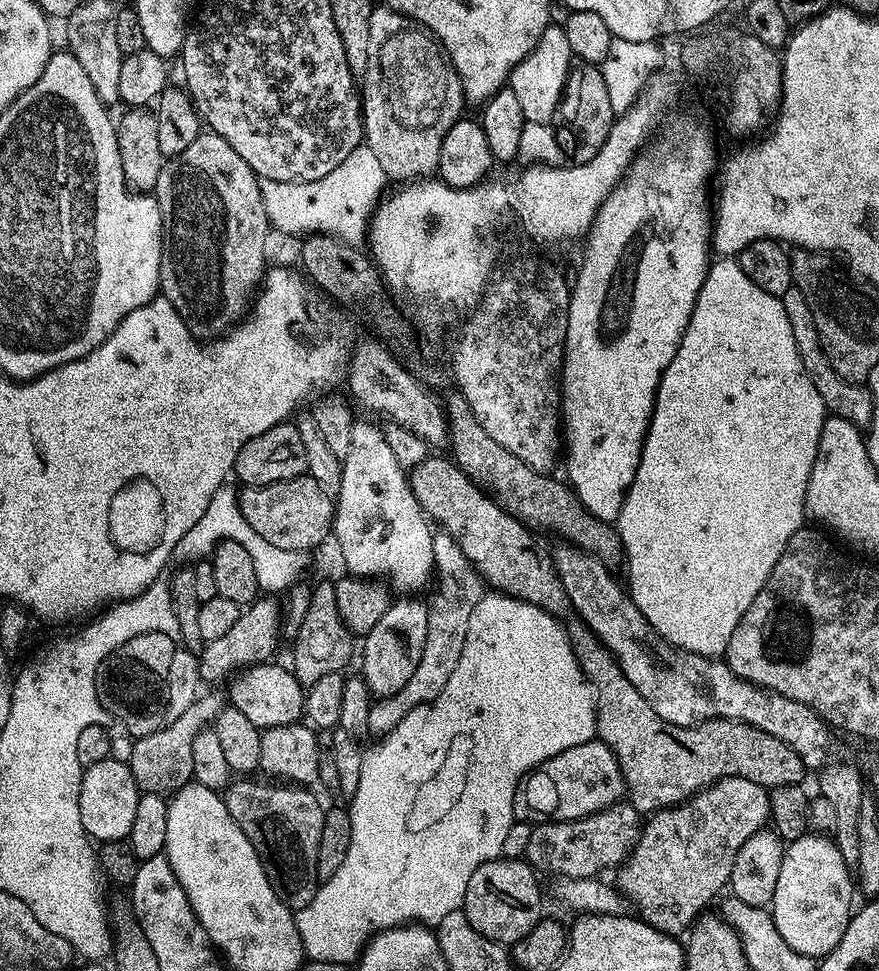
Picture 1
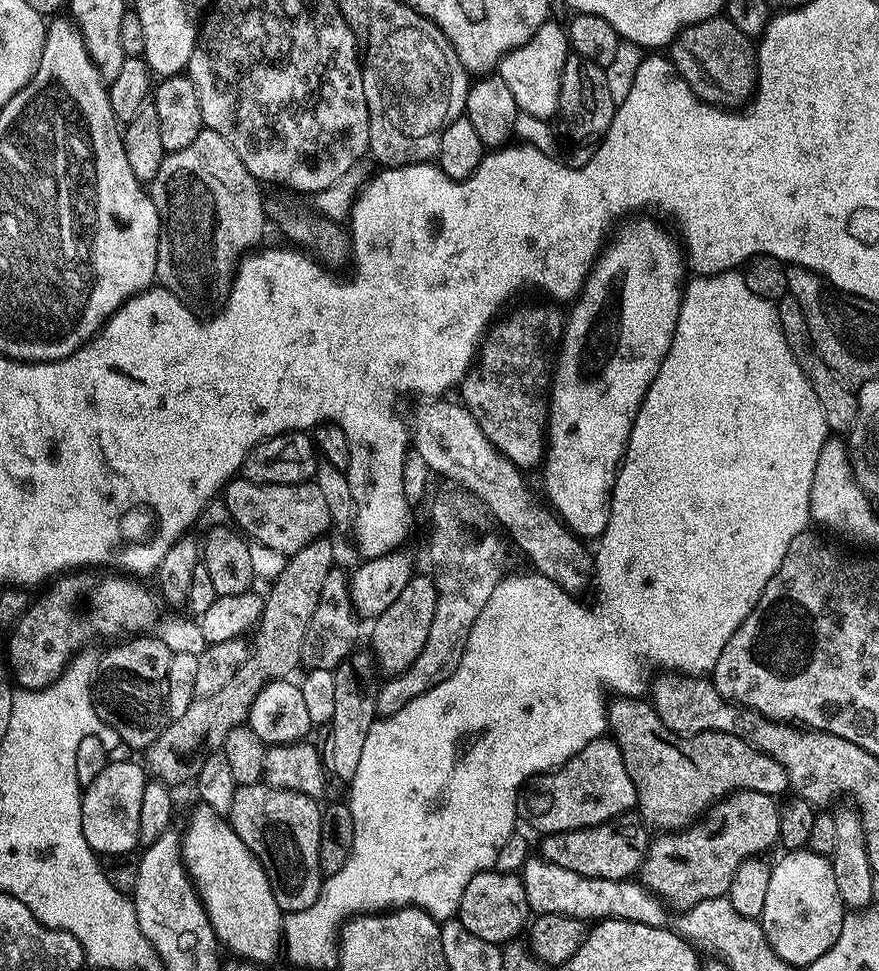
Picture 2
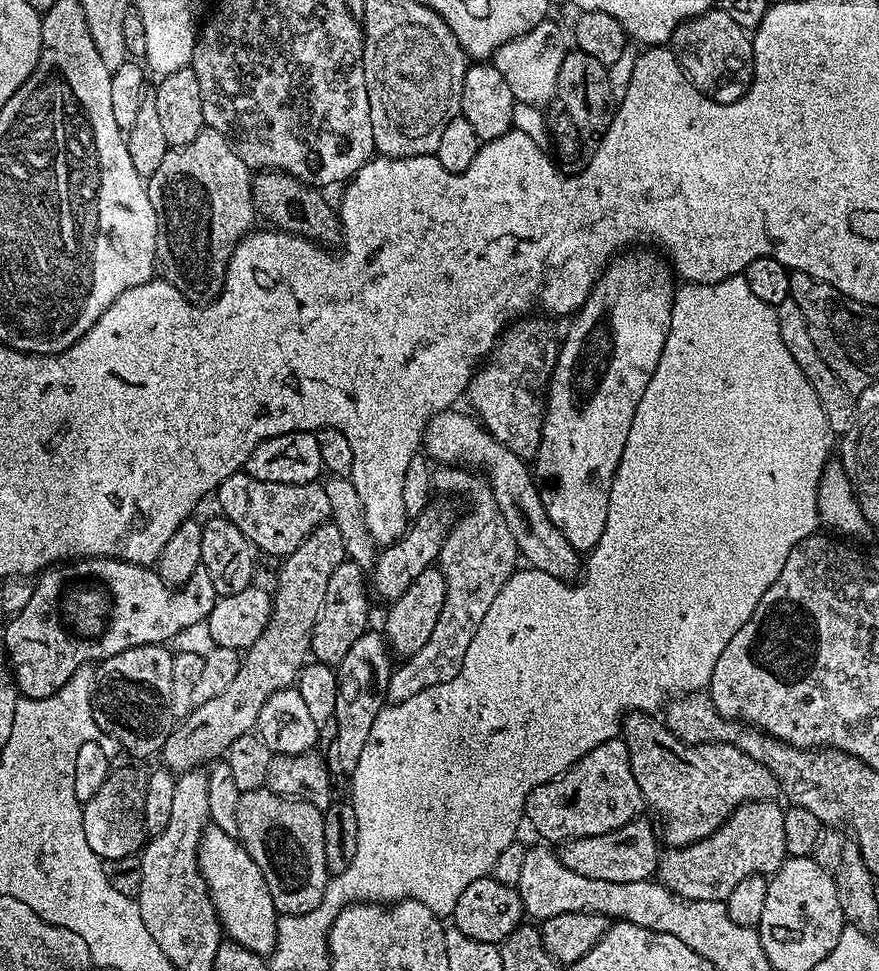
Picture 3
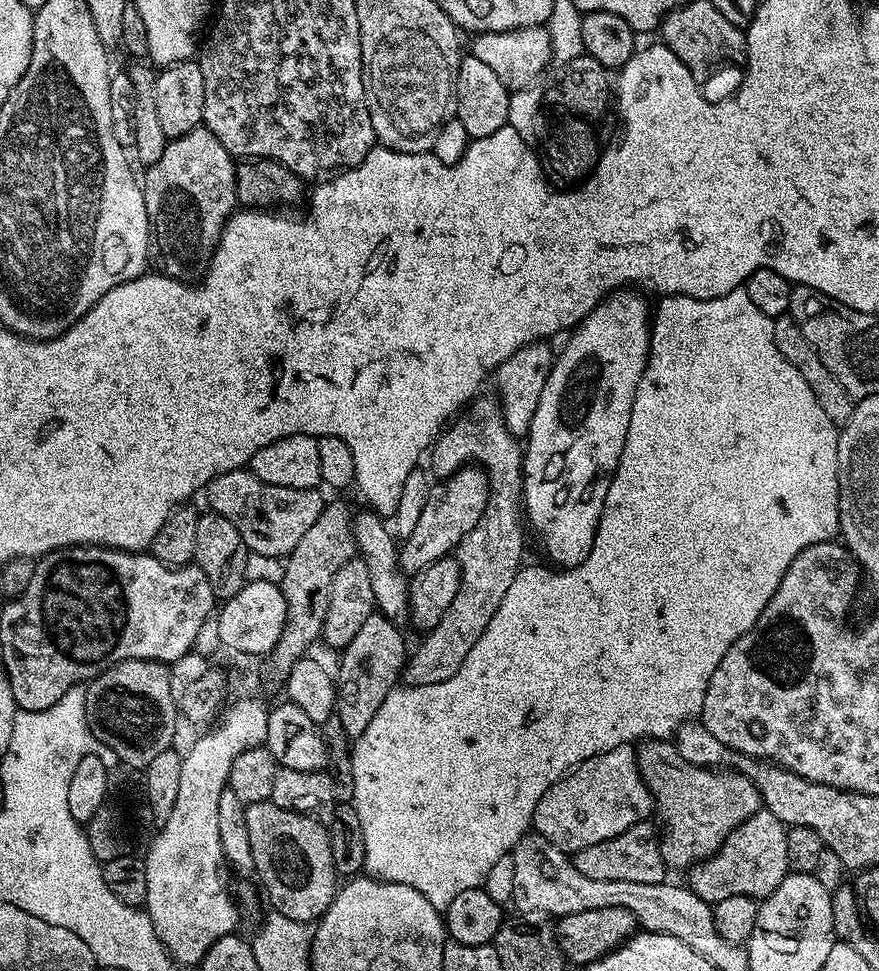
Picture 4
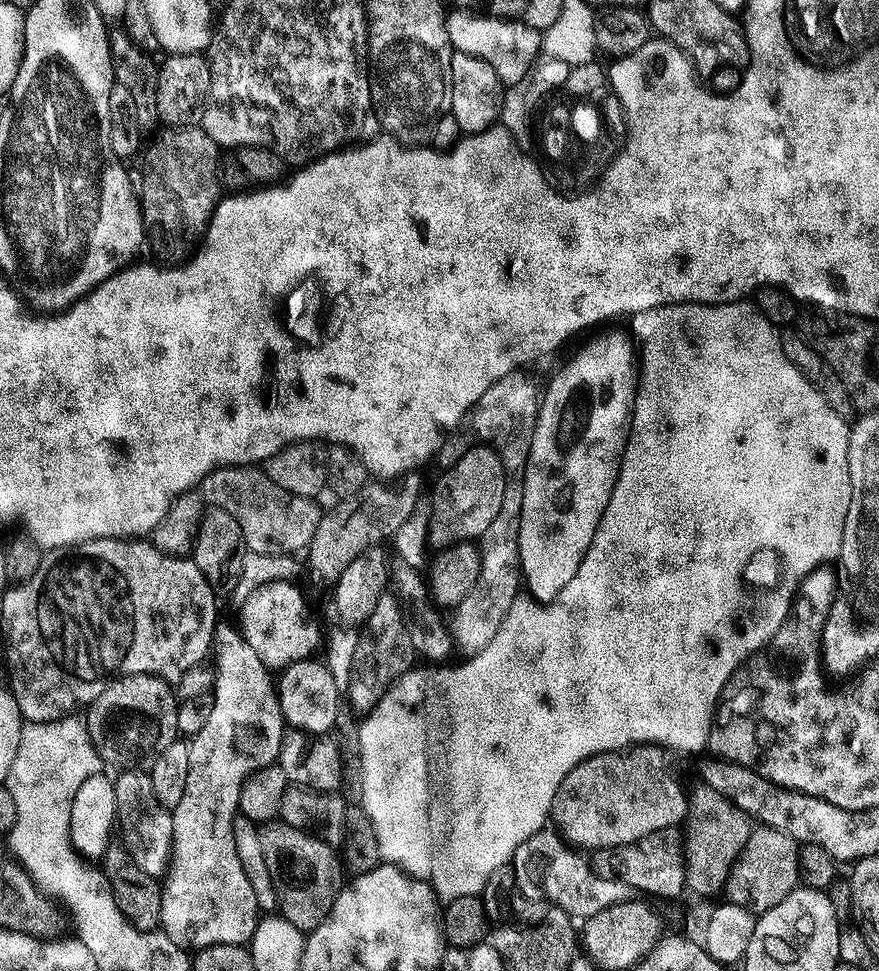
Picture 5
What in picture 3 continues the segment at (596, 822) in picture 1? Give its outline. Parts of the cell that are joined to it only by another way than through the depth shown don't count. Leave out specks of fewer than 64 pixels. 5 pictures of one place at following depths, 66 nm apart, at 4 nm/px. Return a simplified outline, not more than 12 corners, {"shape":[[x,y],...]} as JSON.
{"shape":[[637,818],[606,834],[561,840],[566,870],[602,882],[656,871],[658,832]]}

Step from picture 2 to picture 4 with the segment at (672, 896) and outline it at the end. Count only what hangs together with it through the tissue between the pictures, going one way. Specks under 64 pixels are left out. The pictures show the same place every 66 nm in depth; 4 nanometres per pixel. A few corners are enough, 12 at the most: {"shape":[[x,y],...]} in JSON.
{"shape":[[750,814],[687,869],[713,906],[766,897],[788,877],[788,828]]}

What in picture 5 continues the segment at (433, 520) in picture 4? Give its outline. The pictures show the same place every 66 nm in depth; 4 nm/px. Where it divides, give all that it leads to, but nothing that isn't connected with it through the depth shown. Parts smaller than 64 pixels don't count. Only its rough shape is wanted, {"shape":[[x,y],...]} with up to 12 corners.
{"shape":[[480,442],[430,495],[433,549],[479,541],[502,507],[500,455]]}

